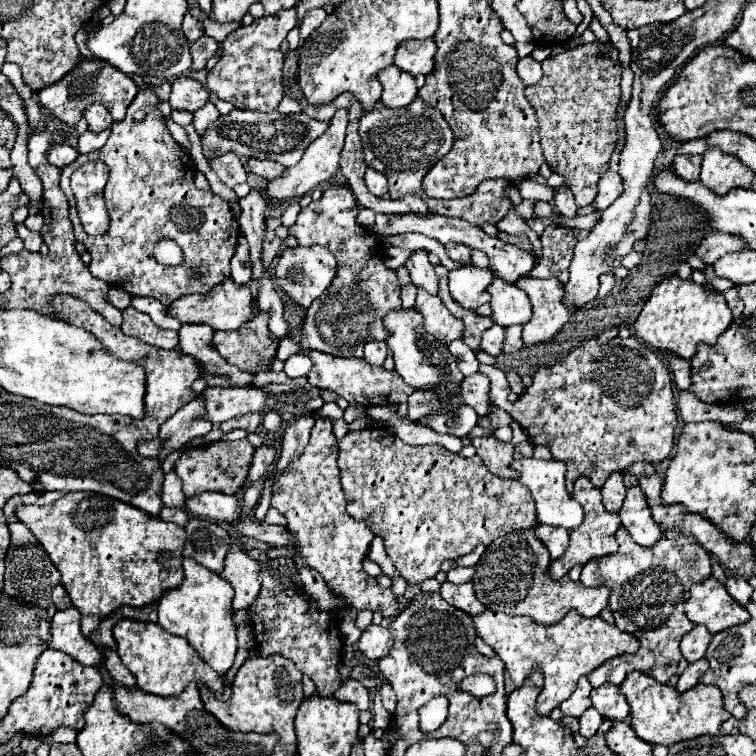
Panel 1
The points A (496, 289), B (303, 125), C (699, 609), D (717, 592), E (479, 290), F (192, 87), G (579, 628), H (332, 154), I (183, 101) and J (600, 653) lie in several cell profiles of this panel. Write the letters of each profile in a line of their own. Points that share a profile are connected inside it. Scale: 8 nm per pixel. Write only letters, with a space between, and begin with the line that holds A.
A
B
C D
E
F I
G J
H

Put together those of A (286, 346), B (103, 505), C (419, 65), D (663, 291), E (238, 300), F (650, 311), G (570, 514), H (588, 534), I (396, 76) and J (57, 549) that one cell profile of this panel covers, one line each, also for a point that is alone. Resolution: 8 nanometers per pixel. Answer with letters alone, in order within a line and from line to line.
A
B J
C
D F
E
G
H
I

